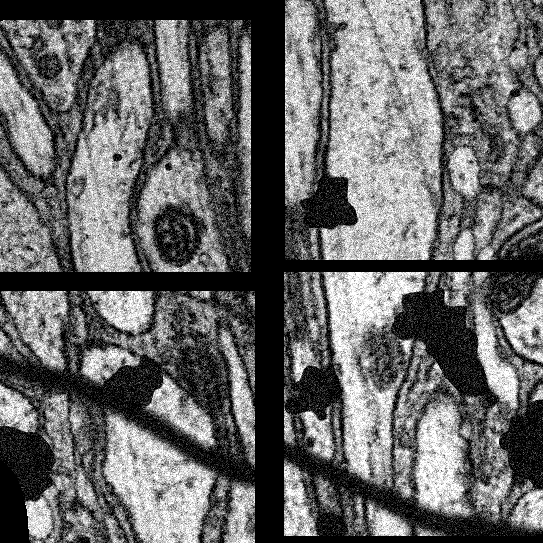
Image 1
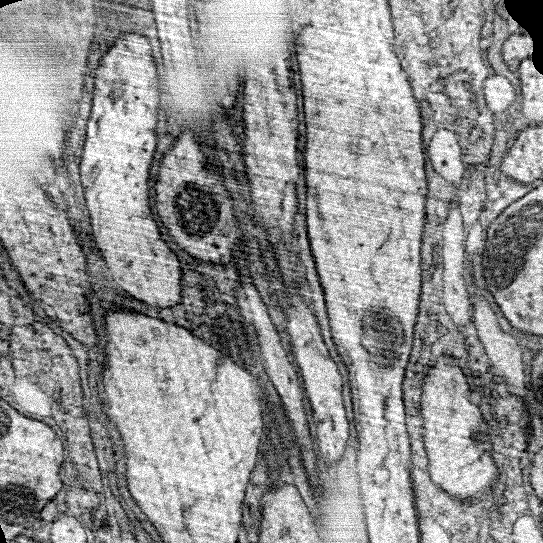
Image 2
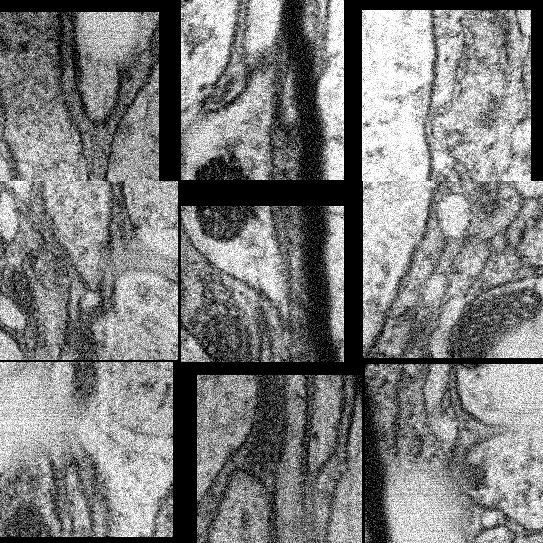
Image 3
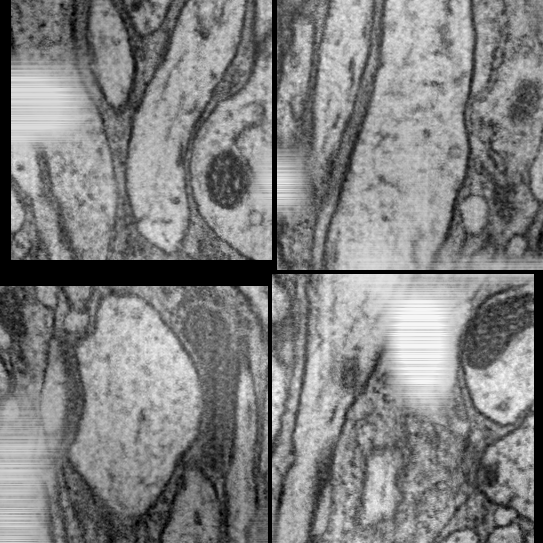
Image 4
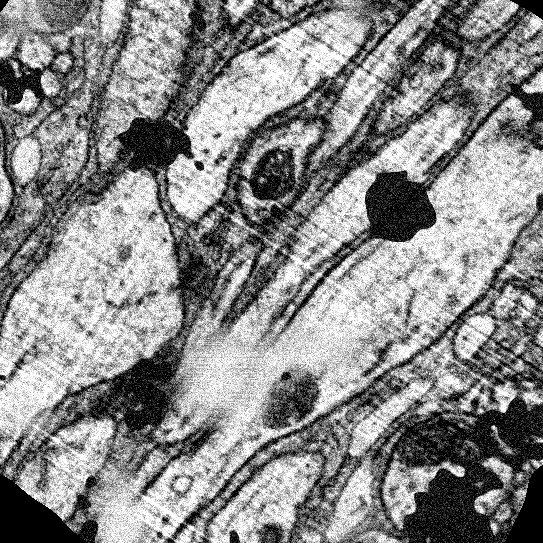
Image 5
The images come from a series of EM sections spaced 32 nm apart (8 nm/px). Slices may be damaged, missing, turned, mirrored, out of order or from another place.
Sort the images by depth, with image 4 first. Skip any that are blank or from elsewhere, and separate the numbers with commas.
4, 3, 1, 2, 5

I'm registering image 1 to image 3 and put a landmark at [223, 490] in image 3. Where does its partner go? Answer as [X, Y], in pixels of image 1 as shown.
[224, 491]

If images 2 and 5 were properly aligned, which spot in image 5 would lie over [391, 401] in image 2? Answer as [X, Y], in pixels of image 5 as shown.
[245, 446]

